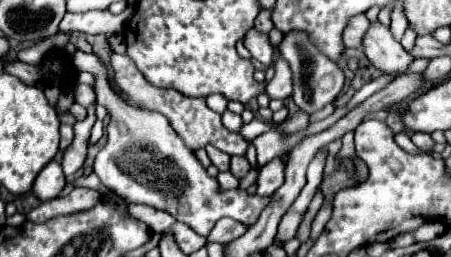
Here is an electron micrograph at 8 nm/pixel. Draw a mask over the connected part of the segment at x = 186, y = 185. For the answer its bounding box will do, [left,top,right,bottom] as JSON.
[73,51,269,237]

